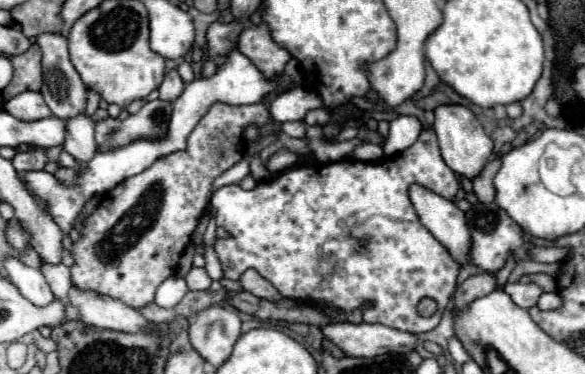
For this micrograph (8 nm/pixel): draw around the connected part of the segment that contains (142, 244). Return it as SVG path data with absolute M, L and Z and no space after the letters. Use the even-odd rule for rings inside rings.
M217 102L213 104L213 108L209 108L209 112L199 120L195 130L189 134L185 150L173 152L167 158L157 160L141 174L135 174L123 180L121 184L117 184L113 190L109 190L103 196L97 210L91 216L87 216L87 220L83 222L79 240L71 244L71 254L75 260L71 266L73 286L81 290L95 290L99 294L107 294L131 308L141 308L151 304L159 284L175 272L183 250L191 242L191 234L209 204L213 180L219 176L219 172L223 174L243 158L245 128L249 124L261 128L267 120L269 120L269 110L261 102L255 104L255 110L239 110L237 106ZM111 246L131 246L131 248L119 252L115 248L111 250Z

